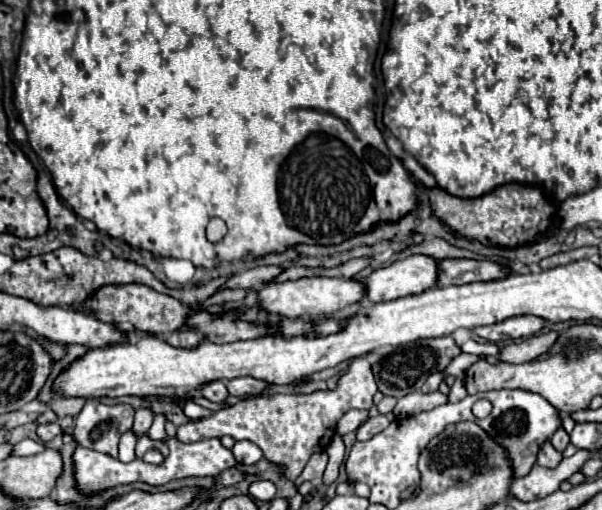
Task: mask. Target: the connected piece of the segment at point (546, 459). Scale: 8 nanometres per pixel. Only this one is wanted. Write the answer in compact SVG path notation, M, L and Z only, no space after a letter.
M545 443L543 449L541 449L539 455L537 455L537 463L539 463L541 467L547 467L547 469L555 469L561 461L563 461L563 455L561 455L559 451L555 451L551 443Z

